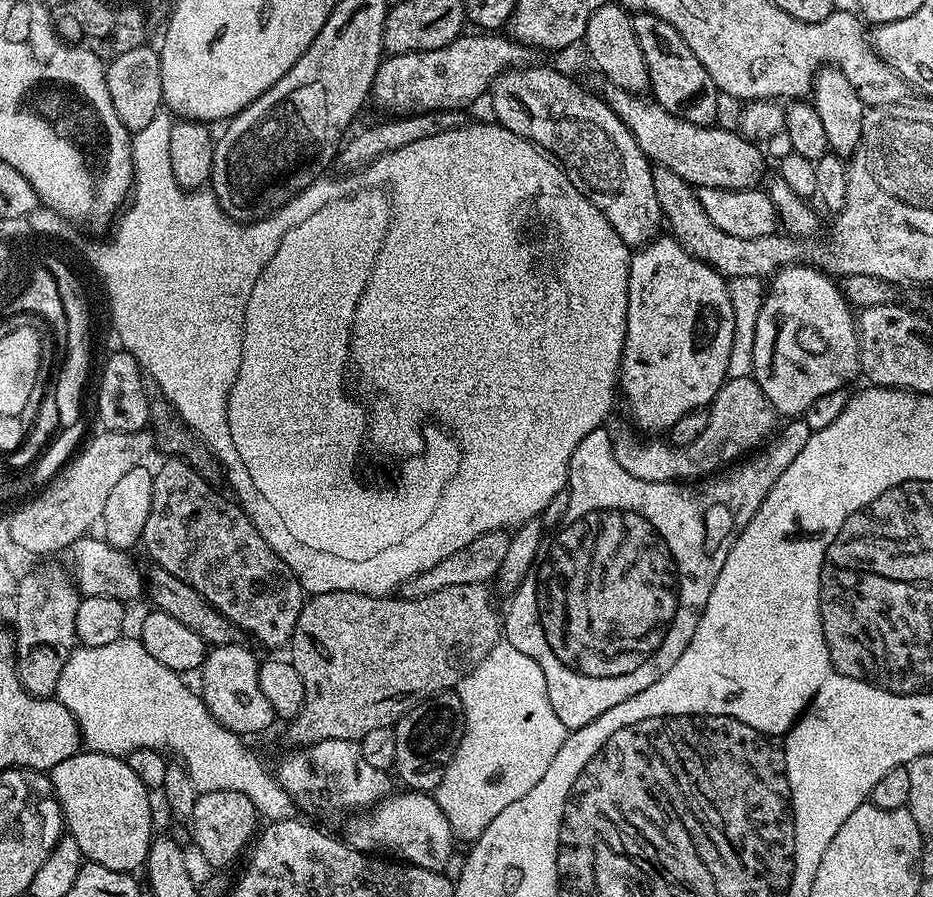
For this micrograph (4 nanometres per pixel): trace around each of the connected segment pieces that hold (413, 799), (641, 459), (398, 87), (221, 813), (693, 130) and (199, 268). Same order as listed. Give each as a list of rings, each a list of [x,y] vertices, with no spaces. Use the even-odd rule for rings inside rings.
[[[398,792],[385,796],[379,804],[372,805],[361,814],[353,815],[346,835],[347,843],[359,852],[387,854],[397,861],[431,872],[447,869],[454,837],[450,822],[446,822],[446,814],[442,814],[442,806],[438,806],[435,795],[426,792]]]
[[[751,376],[727,379],[720,388],[720,393],[710,405],[708,412],[708,425],[702,430],[702,438],[685,448],[677,448],[671,443],[665,444],[639,444],[630,433],[624,432],[615,437],[616,457],[622,462],[622,470],[626,474],[634,474],[634,478],[642,478],[646,482],[692,482],[697,478],[708,478],[719,473],[725,466],[747,457],[753,450],[759,449],[773,435],[777,427],[778,414],[772,409],[772,404],[762,394],[758,382]]]
[[[461,34],[454,42],[442,46],[438,50],[411,52],[410,54],[389,55],[381,60],[378,74],[372,83],[371,99],[376,100],[386,113],[397,117],[415,114],[417,112],[433,112],[434,110],[450,110],[451,108],[467,109],[480,95],[491,89],[492,83],[508,71],[509,68],[527,68],[537,63],[537,53],[526,45],[513,40],[507,34]]]
[[[214,790],[213,792],[202,792],[198,798],[198,802],[194,802],[194,814],[190,821],[192,827],[192,840],[196,843],[196,848],[200,851],[200,856],[208,864],[213,864],[213,869],[224,870],[227,864],[232,864],[240,856],[240,851],[244,847],[247,849],[253,843],[254,837],[257,835],[256,820],[258,821],[258,813],[254,802],[250,802],[250,798],[246,798],[246,794],[238,794],[234,790]]]
[[[611,86],[605,89],[602,92],[603,98],[628,127],[649,161],[653,165],[674,170],[678,178],[682,178],[693,188],[746,190],[757,187],[761,183],[759,180],[765,179],[766,156],[761,145],[747,140],[739,131],[732,129],[731,132],[728,128],[720,128],[721,126],[695,124],[681,115],[670,114],[661,104],[647,99],[644,101],[639,95]]]
[[[162,110],[162,111],[161,111],[161,112],[159,112],[159,113],[158,113],[158,114],[156,114],[156,115],[155,115],[155,116],[154,116],[154,119],[153,119],[153,121],[151,121],[151,122],[150,122],[150,123],[149,123],[149,125],[147,125],[147,126],[146,126],[146,127],[145,127],[145,129],[143,129],[143,130],[140,130],[140,131],[138,131],[138,132],[136,132],[136,133],[133,133],[133,136],[132,136],[132,172],[133,172],[133,190],[132,190],[132,192],[131,192],[131,194],[130,194],[130,201],[129,201],[129,202],[128,202],[128,203],[127,203],[127,206],[126,206],[126,207],[125,207],[125,208],[124,208],[124,209],[123,209],[123,212],[122,212],[122,213],[121,213],[121,214],[120,214],[120,215],[119,215],[119,218],[118,218],[118,219],[117,219],[117,222],[118,222],[118,221],[119,221],[119,222],[118,222],[118,226],[117,226],[117,228],[116,228],[116,230],[115,230],[115,232],[114,232],[114,236],[113,236],[113,238],[112,238],[112,240],[111,240],[111,242],[104,242],[104,240],[102,240],[102,241],[99,241],[99,242],[98,242],[98,243],[96,243],[96,244],[95,244],[95,245],[94,245],[94,248],[93,248],[93,249],[92,249],[92,250],[91,250],[91,256],[92,256],[92,260],[94,260],[94,265],[98,265],[98,268],[100,268],[100,272],[102,272],[102,274],[104,274],[104,280],[106,280],[106,284],[108,284],[108,288],[110,288],[110,294],[112,294],[112,302],[114,302],[114,312],[116,312],[116,322],[118,322],[118,328],[120,328],[120,335],[119,335],[119,340],[120,340],[120,344],[121,344],[121,347],[122,347],[122,348],[123,348],[123,349],[124,349],[124,350],[125,350],[125,351],[128,351],[128,352],[129,352],[129,353],[131,353],[131,355],[132,355],[132,357],[133,357],[133,358],[134,358],[134,359],[135,359],[135,360],[136,360],[136,361],[138,361],[138,362],[139,362],[139,364],[140,364],[140,367],[141,367],[141,369],[142,369],[142,370],[143,370],[143,371],[145,371],[145,372],[148,372],[148,373],[150,373],[150,374],[151,374],[151,375],[152,375],[152,376],[153,376],[153,377],[155,377],[155,379],[156,379],[156,381],[158,381],[158,384],[160,384],[160,386],[161,386],[161,387],[162,387],[162,390],[164,390],[164,394],[166,394],[166,396],[167,396],[167,398],[168,398],[168,400],[170,400],[170,402],[171,402],[171,403],[172,403],[172,404],[173,404],[173,406],[175,406],[175,408],[177,408],[177,412],[178,412],[178,413],[179,413],[179,414],[181,414],[181,415],[182,415],[182,416],[183,416],[183,419],[184,419],[184,421],[186,421],[186,423],[187,423],[187,424],[189,424],[189,426],[190,426],[190,427],[191,427],[191,429],[193,429],[193,430],[194,430],[194,431],[196,431],[196,432],[197,432],[197,433],[198,433],[198,434],[199,434],[199,435],[200,435],[200,437],[201,437],[201,438],[203,438],[203,440],[204,440],[204,441],[205,441],[205,442],[206,442],[206,443],[207,443],[207,444],[209,444],[209,445],[210,445],[210,449],[211,449],[211,450],[212,450],[212,451],[214,451],[214,453],[216,453],[216,454],[220,454],[220,453],[222,453],[222,452],[221,452],[221,451],[222,451],[222,450],[223,450],[223,448],[228,448],[228,460],[227,460],[227,458],[226,458],[226,484],[227,484],[227,487],[229,487],[229,486],[230,486],[230,487],[232,487],[232,488],[233,488],[233,490],[234,490],[234,492],[235,492],[235,493],[233,493],[233,495],[234,495],[234,496],[235,496],[235,499],[236,499],[236,500],[237,500],[237,503],[238,503],[238,504],[239,504],[239,505],[240,505],[240,507],[241,507],[241,508],[242,508],[242,509],[243,509],[243,511],[244,511],[244,512],[245,512],[245,514],[246,514],[246,515],[248,515],[248,516],[249,516],[249,517],[250,517],[250,519],[252,519],[252,520],[254,520],[254,521],[257,521],[257,522],[258,522],[258,527],[259,527],[259,530],[260,530],[260,533],[261,533],[261,534],[262,534],[262,538],[266,538],[266,542],[267,542],[267,543],[268,543],[268,545],[270,545],[270,546],[271,546],[271,547],[272,547],[272,549],[273,549],[273,550],[274,550],[274,554],[278,554],[278,558],[282,558],[282,562],[286,562],[286,566],[290,566],[290,570],[291,570],[291,571],[292,571],[292,573],[293,573],[293,574],[295,574],[295,576],[296,576],[296,577],[297,577],[297,578],[298,578],[298,582],[299,582],[299,583],[300,583],[300,585],[301,585],[301,586],[303,586],[303,588],[304,588],[304,591],[305,591],[305,593],[308,593],[308,594],[326,594],[326,593],[327,593],[327,592],[361,592],[361,593],[362,593],[362,594],[366,594],[366,595],[367,595],[367,596],[382,596],[382,595],[389,595],[389,594],[390,594],[390,593],[393,593],[393,592],[394,592],[394,590],[393,590],[393,589],[394,589],[394,588],[395,588],[395,587],[396,587],[396,589],[397,589],[397,588],[398,588],[398,587],[399,587],[399,586],[402,586],[402,585],[403,585],[403,584],[404,584],[404,583],[405,583],[405,582],[407,582],[407,581],[408,581],[408,580],[411,580],[411,579],[412,579],[412,577],[413,577],[413,576],[416,576],[416,575],[417,575],[417,574],[418,574],[418,573],[419,573],[419,572],[425,572],[425,571],[426,571],[426,570],[430,570],[430,568],[431,568],[431,567],[432,567],[432,566],[438,566],[438,562],[442,562],[442,558],[450,558],[450,554],[451,554],[451,553],[454,553],[454,552],[457,552],[457,551],[458,551],[458,550],[462,550],[462,546],[470,546],[470,542],[474,542],[474,538],[478,538],[478,537],[479,537],[479,536],[481,536],[481,535],[482,535],[482,534],[486,534],[486,533],[487,533],[487,532],[498,532],[498,531],[501,531],[501,530],[508,530],[508,529],[511,529],[511,528],[512,528],[512,527],[513,527],[513,526],[519,526],[519,525],[521,525],[521,524],[524,524],[524,523],[526,523],[526,522],[527,522],[527,520],[534,520],[534,519],[537,519],[537,517],[539,517],[539,516],[540,516],[540,515],[541,515],[541,513],[542,513],[542,512],[543,512],[543,511],[544,511],[544,510],[546,510],[546,506],[548,506],[548,505],[549,505],[549,504],[550,504],[550,500],[551,500],[551,499],[552,499],[552,498],[554,498],[554,496],[555,496],[555,495],[556,495],[556,494],[558,494],[558,493],[559,493],[559,492],[560,492],[560,491],[562,491],[562,490],[564,490],[564,489],[567,489],[567,487],[568,487],[568,463],[569,463],[569,462],[570,462],[570,454],[574,454],[574,449],[575,449],[575,448],[576,448],[576,447],[578,447],[578,442],[582,442],[582,438],[586,438],[586,434],[590,434],[590,430],[594,430],[594,429],[595,429],[595,428],[598,428],[598,427],[601,427],[601,425],[603,425],[603,424],[604,424],[604,423],[605,423],[605,421],[604,421],[604,419],[606,419],[606,418],[607,418],[607,416],[608,416],[608,415],[610,415],[610,414],[611,414],[611,412],[612,412],[612,399],[614,399],[614,398],[615,398],[615,396],[616,396],[616,399],[617,399],[617,396],[618,396],[618,377],[619,377],[619,374],[620,374],[620,355],[621,355],[621,354],[623,354],[623,352],[624,352],[624,339],[625,339],[625,338],[626,338],[626,330],[627,330],[627,329],[628,329],[628,279],[629,279],[629,278],[630,278],[630,262],[631,262],[631,261],[632,261],[632,258],[631,258],[631,255],[630,255],[630,249],[629,249],[629,247],[628,247],[628,245],[626,245],[626,244],[624,244],[624,243],[623,243],[623,242],[622,242],[622,238],[618,238],[618,234],[617,234],[617,233],[616,233],[616,231],[615,231],[615,230],[614,230],[614,226],[610,226],[610,222],[606,222],[606,218],[605,218],[605,217],[604,217],[604,215],[603,215],[603,214],[602,214],[602,210],[598,210],[598,206],[594,206],[594,205],[593,205],[593,204],[591,204],[591,202],[589,202],[589,201],[588,201],[588,200],[587,200],[587,199],[586,199],[586,198],[585,198],[585,197],[584,197],[584,196],[583,196],[583,195],[582,195],[582,194],[581,194],[581,192],[580,192],[580,191],[579,191],[579,190],[578,190],[578,186],[574,186],[574,182],[570,182],[570,178],[566,178],[566,174],[565,174],[565,173],[564,173],[564,171],[562,171],[562,169],[561,169],[561,168],[559,168],[559,167],[558,167],[558,166],[557,166],[557,164],[556,164],[556,163],[555,163],[555,162],[553,162],[553,161],[552,161],[552,160],[549,160],[549,159],[548,159],[548,157],[547,157],[547,156],[545,156],[545,155],[544,155],[544,153],[543,153],[543,152],[541,152],[541,151],[540,151],[540,149],[539,149],[539,148],[535,148],[535,147],[534,147],[534,146],[533,146],[533,144],[531,144],[531,143],[530,143],[530,141],[529,141],[529,140],[523,140],[523,139],[522,139],[522,138],[521,138],[521,137],[520,137],[520,136],[519,136],[519,135],[518,135],[518,134],[514,134],[514,133],[513,133],[513,132],[511,132],[511,131],[510,131],[510,130],[506,130],[506,129],[505,129],[505,128],[504,128],[504,127],[502,127],[502,125],[501,125],[501,124],[497,124],[497,123],[495,123],[495,122],[489,122],[489,124],[475,124],[475,122],[469,122],[469,123],[467,123],[467,124],[464,124],[464,125],[462,125],[462,127],[461,127],[461,128],[459,128],[459,129],[458,129],[458,130],[446,130],[446,134],[438,134],[438,135],[436,135],[436,137],[435,137],[435,138],[421,138],[421,139],[420,139],[420,141],[418,141],[418,142],[410,142],[410,146],[402,146],[402,147],[401,147],[401,148],[399,148],[399,149],[398,149],[398,150],[394,150],[394,151],[393,151],[393,152],[391,152],[391,153],[390,153],[390,154],[386,154],[386,155],[385,155],[385,156],[380,156],[380,157],[379,157],[379,158],[377,158],[377,160],[375,160],[375,162],[374,162],[374,163],[373,163],[373,164],[372,164],[372,165],[370,165],[370,167],[368,167],[368,168],[365,168],[365,169],[363,169],[363,170],[362,170],[362,171],[361,171],[361,172],[360,172],[360,173],[359,173],[359,174],[348,174],[348,175],[345,175],[345,176],[348,176],[348,177],[346,177],[346,178],[336,178],[336,179],[334,179],[334,180],[324,180],[324,179],[325,179],[325,178],[318,178],[318,179],[317,179],[317,180],[315,180],[315,181],[314,181],[314,183],[313,183],[313,184],[310,184],[310,185],[308,185],[308,187],[307,187],[307,188],[303,188],[303,189],[302,189],[302,191],[300,191],[300,192],[298,192],[298,193],[296,193],[296,195],[295,195],[295,196],[293,196],[293,197],[292,197],[292,199],[291,199],[291,200],[287,200],[287,202],[286,202],[286,203],[284,203],[284,204],[283,204],[283,205],[282,205],[282,206],[281,206],[281,208],[280,208],[280,209],[276,209],[276,210],[275,210],[275,211],[273,211],[273,212],[272,212],[272,213],[271,213],[271,215],[269,215],[269,216],[267,216],[267,217],[264,217],[264,218],[262,218],[262,219],[260,219],[260,220],[256,220],[256,221],[251,221],[251,222],[248,222],[248,223],[242,223],[242,222],[239,222],[239,221],[235,221],[235,220],[232,220],[232,219],[230,219],[230,218],[229,218],[229,216],[228,216],[228,215],[227,215],[227,214],[226,214],[226,213],[225,213],[225,212],[224,212],[224,211],[223,211],[223,210],[221,210],[221,204],[220,204],[220,203],[219,203],[219,202],[218,202],[218,201],[217,201],[217,198],[216,198],[216,196],[215,196],[215,195],[213,195],[213,193],[212,193],[212,192],[211,192],[211,191],[210,191],[210,190],[209,190],[209,189],[206,189],[206,188],[203,188],[203,189],[189,189],[189,190],[187,190],[187,189],[184,189],[184,188],[182,188],[182,187],[180,187],[180,186],[178,186],[178,182],[177,182],[177,180],[176,180],[176,179],[175,179],[175,177],[174,177],[174,176],[173,176],[173,170],[172,170],[172,169],[171,169],[171,165],[170,165],[170,130],[171,130],[171,129],[172,129],[172,126],[173,126],[173,123],[174,123],[174,118],[173,118],[173,115],[172,115],[172,114],[171,114],[171,113],[170,113],[170,112],[169,112],[169,111],[166,111],[166,110]],[[407,192],[413,192],[413,194],[414,194],[414,195],[416,195],[416,209],[414,209],[414,210],[413,210],[413,212],[412,212],[412,216],[413,216],[413,220],[407,220],[407,218],[406,218],[406,217],[404,217],[404,195],[406,195],[406,194],[407,194]],[[406,540],[408,540],[408,544],[404,544],[404,548],[400,548],[400,552],[404,552],[404,556],[400,556],[400,566],[388,566],[388,570],[378,570],[378,572],[376,572],[376,576],[378,576],[378,578],[372,578],[372,556],[376,556],[376,558],[378,558],[378,554],[384,554],[384,552],[388,552],[388,550],[390,550],[390,548],[396,548],[396,545],[399,545],[399,544],[401,544],[401,543],[402,543],[402,542],[406,542]]]

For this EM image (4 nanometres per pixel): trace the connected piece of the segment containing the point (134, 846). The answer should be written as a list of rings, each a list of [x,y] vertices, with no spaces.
[[[84,750],[60,760],[58,765],[49,769],[48,777],[53,795],[60,804],[65,827],[69,835],[78,842],[83,857],[89,863],[101,864],[107,869],[129,874],[147,863],[149,846],[154,838],[151,793],[123,757]]]

